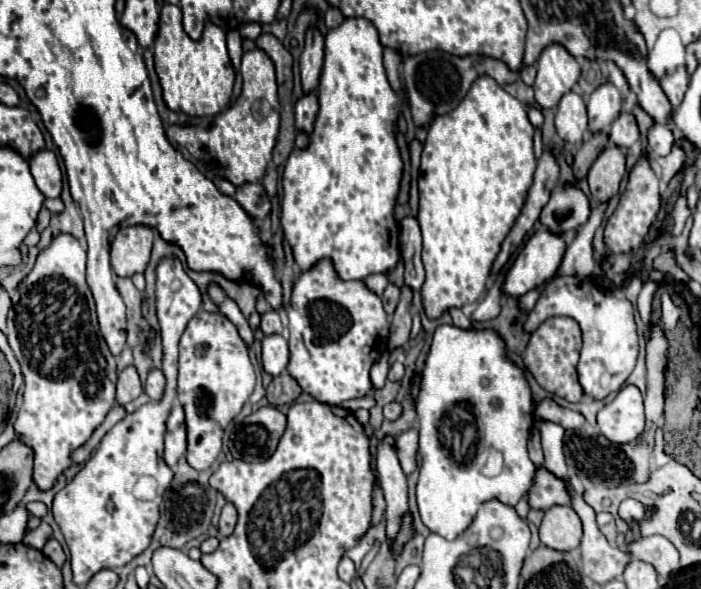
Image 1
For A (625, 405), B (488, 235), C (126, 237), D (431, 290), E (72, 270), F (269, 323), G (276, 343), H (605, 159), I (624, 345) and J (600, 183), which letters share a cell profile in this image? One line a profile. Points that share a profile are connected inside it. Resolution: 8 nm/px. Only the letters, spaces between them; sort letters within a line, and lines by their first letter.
A
B D
C
E
F
G
H J
I

